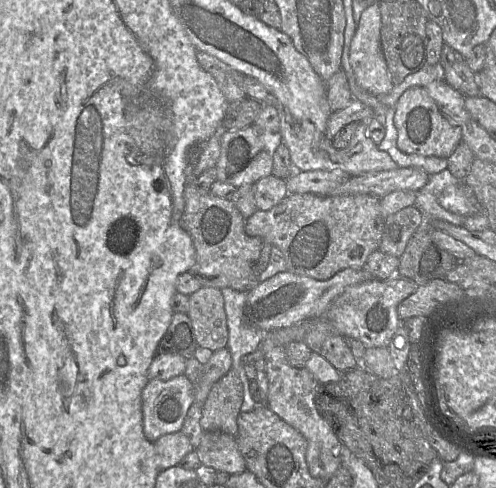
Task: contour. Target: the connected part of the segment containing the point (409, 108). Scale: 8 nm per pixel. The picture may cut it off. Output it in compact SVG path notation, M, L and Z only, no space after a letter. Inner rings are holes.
M411 87L401 95L394 108L394 123L398 132L397 146L407 154L448 159L463 141L461 127L447 120L424 87Z

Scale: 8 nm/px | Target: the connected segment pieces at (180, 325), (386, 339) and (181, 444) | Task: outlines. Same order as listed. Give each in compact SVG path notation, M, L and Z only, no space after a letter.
M174 313L167 332L159 342L157 354L179 354L188 360L198 346L189 316L186 313Z
M401 276L385 281L372 279L350 286L332 302L325 318L344 338L357 339L366 348L388 347L401 324L399 304L419 286L413 280Z
M182 432L165 434L154 442L157 453L157 466L160 471L176 466L194 448Z

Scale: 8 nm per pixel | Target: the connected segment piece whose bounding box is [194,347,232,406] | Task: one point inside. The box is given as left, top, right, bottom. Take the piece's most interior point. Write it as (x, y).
(220, 363)

